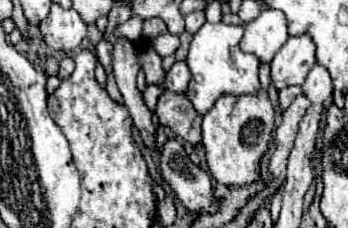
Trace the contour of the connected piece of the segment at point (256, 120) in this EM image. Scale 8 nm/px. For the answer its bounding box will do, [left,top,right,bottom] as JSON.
[202,91,274,187]

